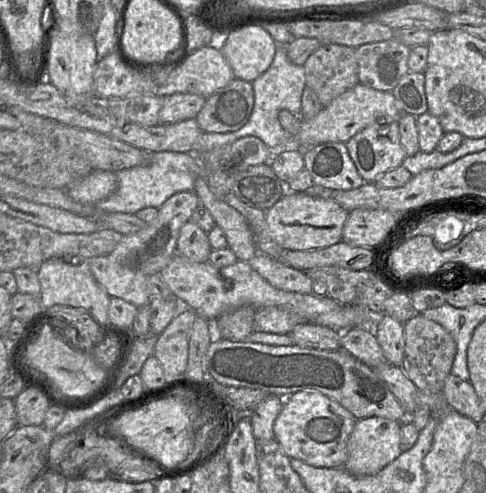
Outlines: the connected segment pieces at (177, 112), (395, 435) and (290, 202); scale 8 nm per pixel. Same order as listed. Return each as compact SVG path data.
M174 93L164 96L164 105L159 112L159 124L172 124L196 118L206 98L189 93Z
M368 417L356 420L348 439L348 459L343 468L357 476L374 475L396 459L400 449L402 422L383 417Z
M286 192L266 211L266 223L271 237L280 247L308 251L329 247L342 241L348 213L333 200L313 197L304 192Z

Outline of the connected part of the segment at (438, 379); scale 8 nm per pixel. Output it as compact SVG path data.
M414 313L404 323L404 341L404 355L399 365L403 372L419 391L442 393L444 381L451 373L457 352L457 346L451 334L421 313Z

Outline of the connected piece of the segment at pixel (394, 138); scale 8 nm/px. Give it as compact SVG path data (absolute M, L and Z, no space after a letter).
M398 121L373 122L345 144L364 183L373 183L385 172L401 166L406 157L400 143Z

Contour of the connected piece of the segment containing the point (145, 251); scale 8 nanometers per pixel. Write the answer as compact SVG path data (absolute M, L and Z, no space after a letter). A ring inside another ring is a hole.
M194 191L179 192L167 199L158 209L157 216L136 233L124 235L116 247L107 255L86 259L86 264L97 282L110 297L121 298L134 306L149 305L146 279L159 274L176 253L181 227L191 219L200 200Z

